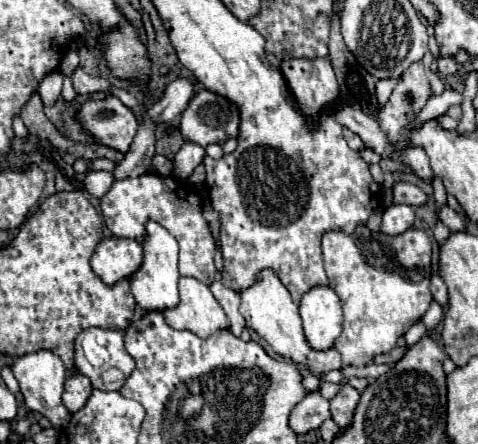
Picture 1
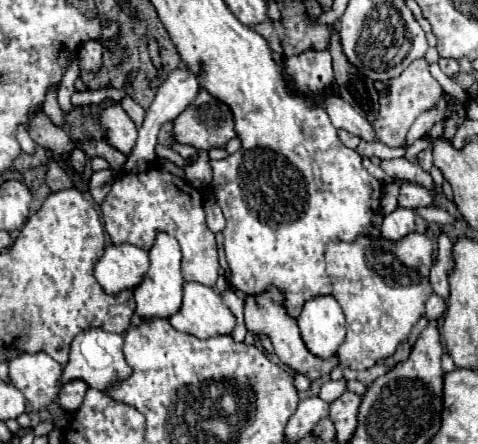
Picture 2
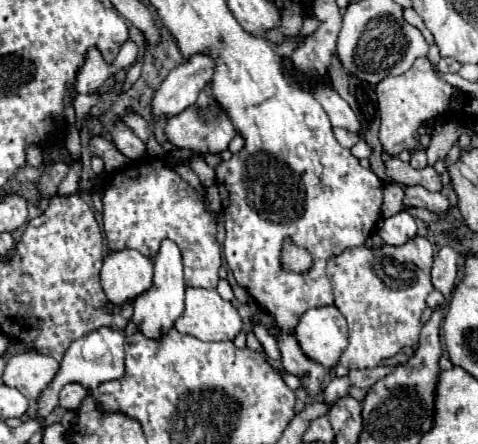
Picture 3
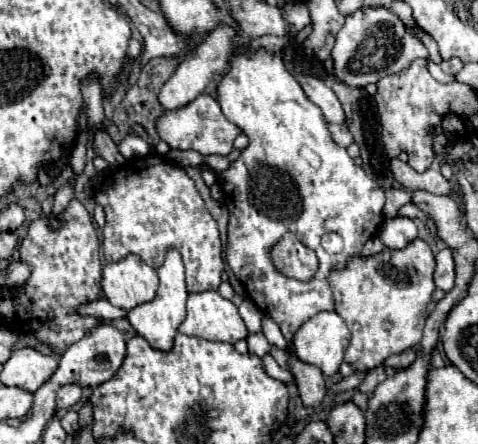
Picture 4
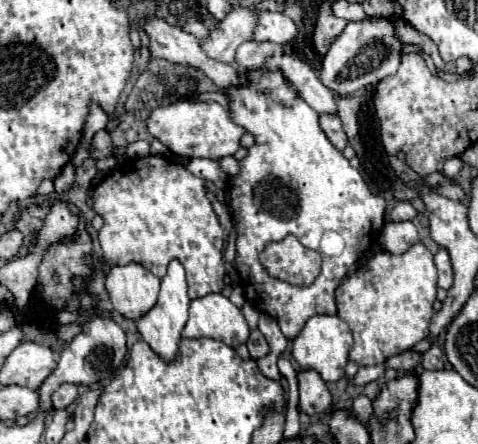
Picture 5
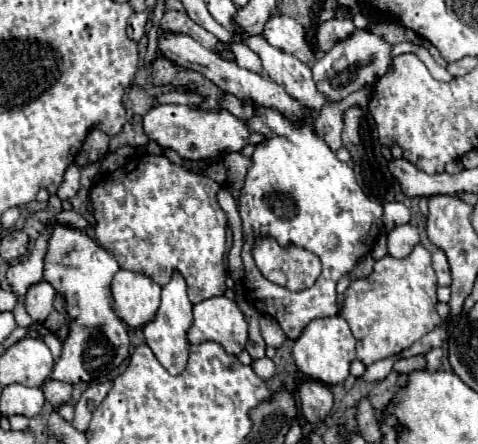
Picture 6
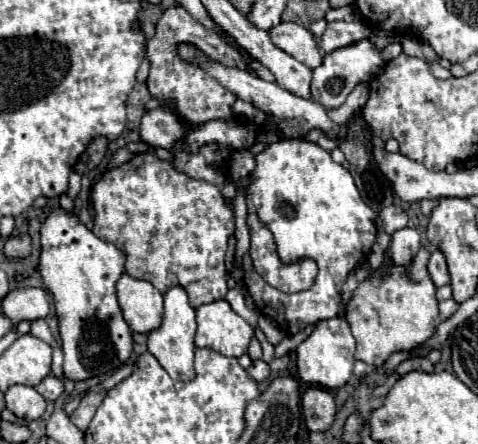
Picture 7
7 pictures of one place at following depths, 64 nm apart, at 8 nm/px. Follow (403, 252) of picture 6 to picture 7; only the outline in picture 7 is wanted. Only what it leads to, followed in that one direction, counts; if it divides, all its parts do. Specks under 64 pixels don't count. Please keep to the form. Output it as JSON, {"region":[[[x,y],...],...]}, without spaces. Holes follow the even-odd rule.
{"region":[[[402,228],[392,234],[390,240],[390,256],[398,266],[406,266],[412,256],[416,256],[420,248],[420,234],[414,228]]]}

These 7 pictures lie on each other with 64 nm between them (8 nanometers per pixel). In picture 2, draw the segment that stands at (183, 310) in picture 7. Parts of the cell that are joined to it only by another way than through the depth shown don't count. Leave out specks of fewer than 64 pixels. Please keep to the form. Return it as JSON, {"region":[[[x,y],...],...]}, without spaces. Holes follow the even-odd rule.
{"region":[[[158,232],[152,248],[148,250],[150,268],[144,276],[144,280],[134,288],[134,300],[136,300],[136,314],[140,318],[168,318],[180,310],[182,304],[182,276],[180,276],[180,246],[174,236],[166,232]]]}

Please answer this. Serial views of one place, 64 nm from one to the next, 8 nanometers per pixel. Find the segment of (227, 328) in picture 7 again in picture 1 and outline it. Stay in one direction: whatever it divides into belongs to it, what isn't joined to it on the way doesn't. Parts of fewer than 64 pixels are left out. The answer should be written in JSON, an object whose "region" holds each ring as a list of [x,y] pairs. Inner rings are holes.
{"region":[[[180,276],[178,290],[178,306],[162,310],[164,320],[170,328],[190,330],[200,338],[208,338],[212,332],[230,326],[222,306],[204,282],[190,276]]]}

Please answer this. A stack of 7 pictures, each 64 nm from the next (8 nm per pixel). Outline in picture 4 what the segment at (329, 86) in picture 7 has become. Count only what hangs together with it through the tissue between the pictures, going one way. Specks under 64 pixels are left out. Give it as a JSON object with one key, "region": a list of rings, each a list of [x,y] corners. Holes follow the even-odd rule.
{"region":[[[362,6],[354,14],[346,16],[346,24],[336,36],[336,44],[332,50],[332,70],[338,80],[346,84],[356,84],[356,88],[366,84],[376,84],[380,78],[406,70],[412,60],[428,58],[428,50],[418,36],[410,32],[402,20],[384,6]]]}

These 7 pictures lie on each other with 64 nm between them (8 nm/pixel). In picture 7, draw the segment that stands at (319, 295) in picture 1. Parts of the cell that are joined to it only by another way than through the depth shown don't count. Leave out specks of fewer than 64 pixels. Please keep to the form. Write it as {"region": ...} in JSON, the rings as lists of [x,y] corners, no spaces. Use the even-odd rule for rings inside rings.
{"region":[[[340,316],[330,318],[330,320],[320,320],[316,322],[314,330],[310,336],[306,336],[298,348],[296,348],[296,368],[298,376],[304,384],[312,386],[322,386],[322,388],[340,388],[348,382],[352,376],[352,366],[354,366],[354,350],[356,350],[356,340],[348,328],[348,322]]]}

